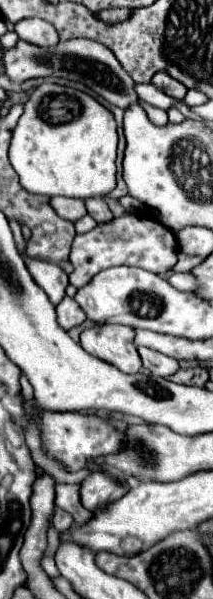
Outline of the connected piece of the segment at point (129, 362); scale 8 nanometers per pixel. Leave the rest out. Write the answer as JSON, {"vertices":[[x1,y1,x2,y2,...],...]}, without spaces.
{"vertices":[[117,324,87,328,81,334,81,346,91,356,113,364,125,374,137,374,141,368,141,360,133,344,133,328]]}

